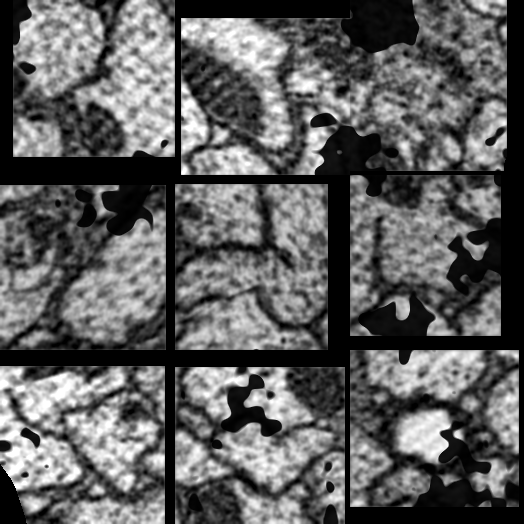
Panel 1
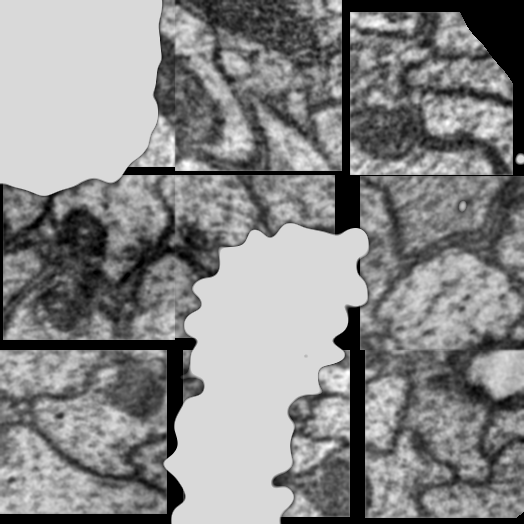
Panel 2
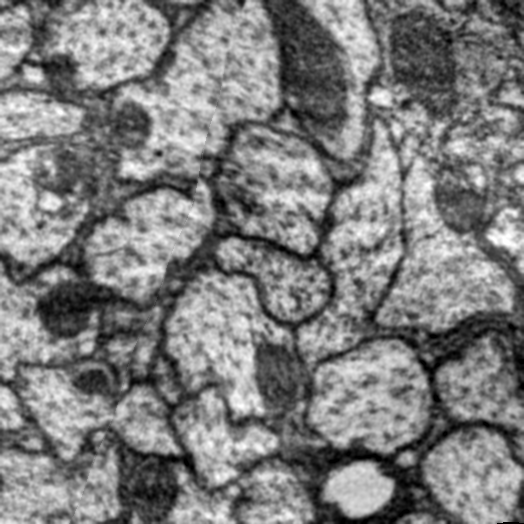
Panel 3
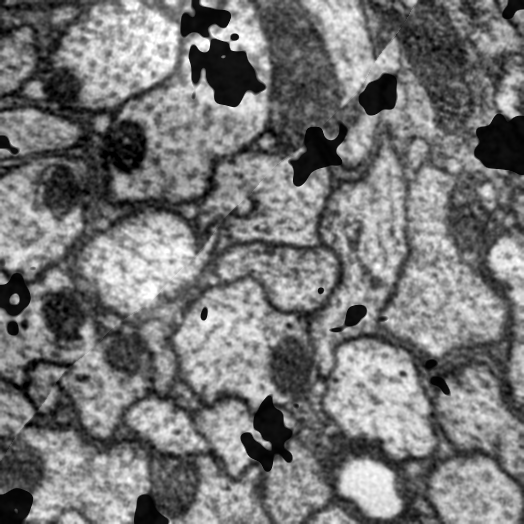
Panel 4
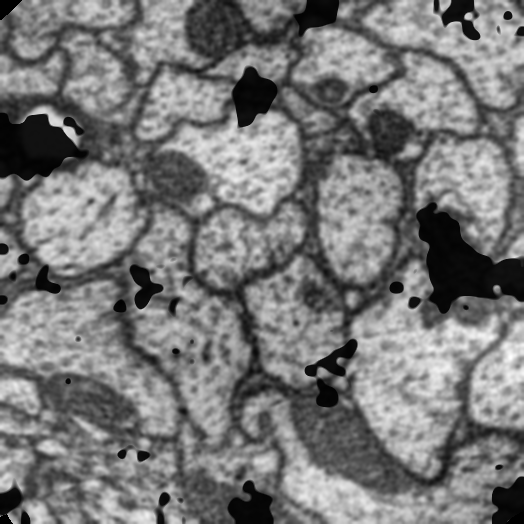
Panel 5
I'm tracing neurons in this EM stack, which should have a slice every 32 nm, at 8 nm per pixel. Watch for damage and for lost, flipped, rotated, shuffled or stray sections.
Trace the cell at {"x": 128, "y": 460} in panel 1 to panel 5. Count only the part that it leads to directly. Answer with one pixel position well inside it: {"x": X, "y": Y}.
{"x": 337, "y": 64}

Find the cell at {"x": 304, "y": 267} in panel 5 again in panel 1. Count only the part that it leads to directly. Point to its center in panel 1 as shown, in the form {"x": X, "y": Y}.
{"x": 215, "y": 192}

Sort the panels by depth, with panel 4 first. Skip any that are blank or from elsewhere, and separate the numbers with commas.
4, 2, 5, 3, 1

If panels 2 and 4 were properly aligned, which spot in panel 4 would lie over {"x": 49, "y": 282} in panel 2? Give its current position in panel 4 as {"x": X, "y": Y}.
{"x": 70, "y": 158}

